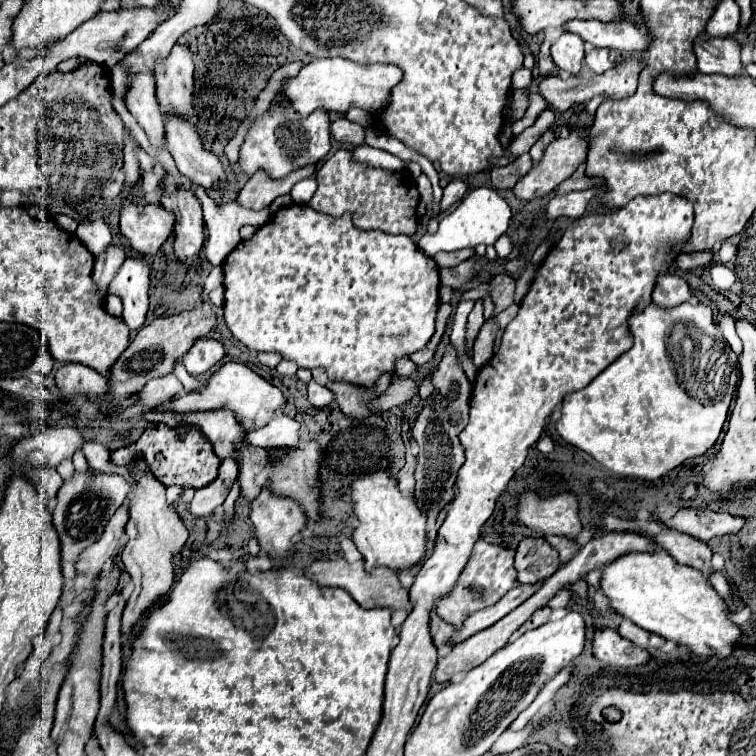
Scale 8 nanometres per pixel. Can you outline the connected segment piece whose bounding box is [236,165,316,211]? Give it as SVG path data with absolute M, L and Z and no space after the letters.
M306 165L304 169L298 169L296 173L290 173L288 177L284 179L272 179L266 171L258 171L254 173L248 183L240 189L238 197L236 197L236 203L240 207L246 207L246 209L254 209L254 211L260 211L264 207L268 207L276 197L280 195L286 195L290 193L290 189L306 179L306 177L312 177L316 171L314 165Z

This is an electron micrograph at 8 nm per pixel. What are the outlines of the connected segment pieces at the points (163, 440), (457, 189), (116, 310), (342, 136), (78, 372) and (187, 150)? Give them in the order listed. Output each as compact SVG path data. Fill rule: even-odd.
M148 425L138 441L128 443L120 449L110 451L110 463L130 467L132 463L144 459L150 467L150 473L162 483L162 485L178 485L182 489L186 487L204 487L212 479L216 479L216 471L220 465L220 457L216 457L212 443L208 443L206 435L196 429L194 425L180 425L180 427L168 427L168 425Z
M454 179L450 181L446 187L444 187L444 195L442 195L442 201L440 201L440 211L446 211L448 207L452 207L456 201L460 201L466 193L466 183L462 183L460 179Z
M106 295L104 307L110 315L116 315L116 317L122 317L122 313L124 313L124 305L122 305L122 299L118 295Z
M346 117L332 121L330 131L332 131L332 137L336 141L346 143L346 145L364 145L364 139L366 139L366 127L352 123Z
M66 363L56 371L56 385L64 395L88 393L90 397L100 397L108 381L88 365Z
M172 117L166 121L166 149L172 153L182 175L206 189L226 189L228 177L216 153L212 153L200 135L186 121Z

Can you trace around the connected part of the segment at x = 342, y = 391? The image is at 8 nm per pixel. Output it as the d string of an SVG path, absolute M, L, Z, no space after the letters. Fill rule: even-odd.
M380 377L380 381L376 383L374 391L366 391L366 389L356 389L356 385L344 385L342 381L328 381L326 387L336 395L336 401L340 405L340 411L352 419L366 419L370 415L376 415L380 411L372 411L368 407L368 403L372 399L378 399L384 395L384 391L388 388L388 381L392 377Z

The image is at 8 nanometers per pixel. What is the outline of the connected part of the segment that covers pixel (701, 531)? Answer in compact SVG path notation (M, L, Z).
M680 509L666 521L666 527L684 531L702 541L710 541L718 535L738 533L746 525L746 517L734 517L730 513L716 513L708 509Z

